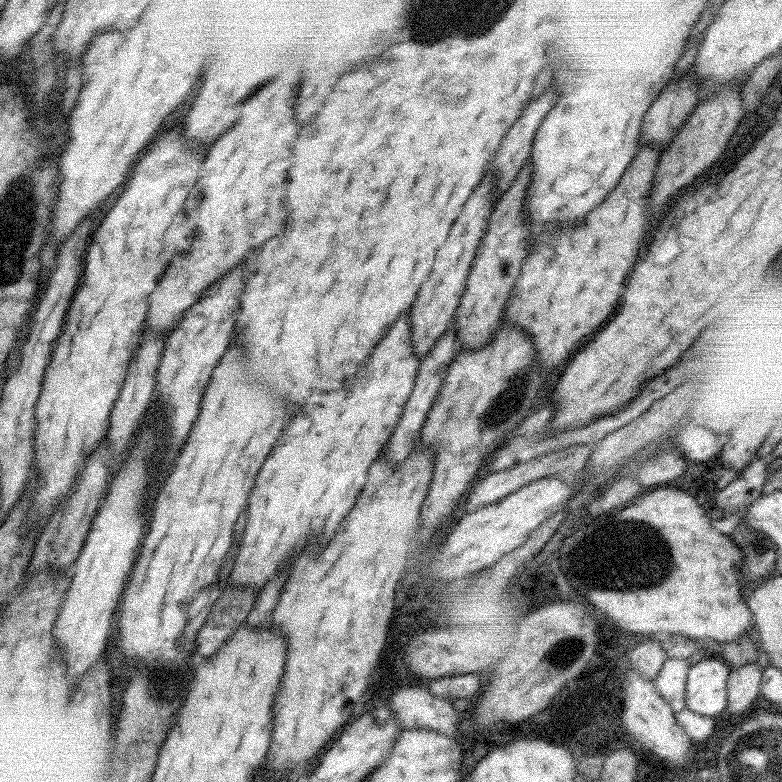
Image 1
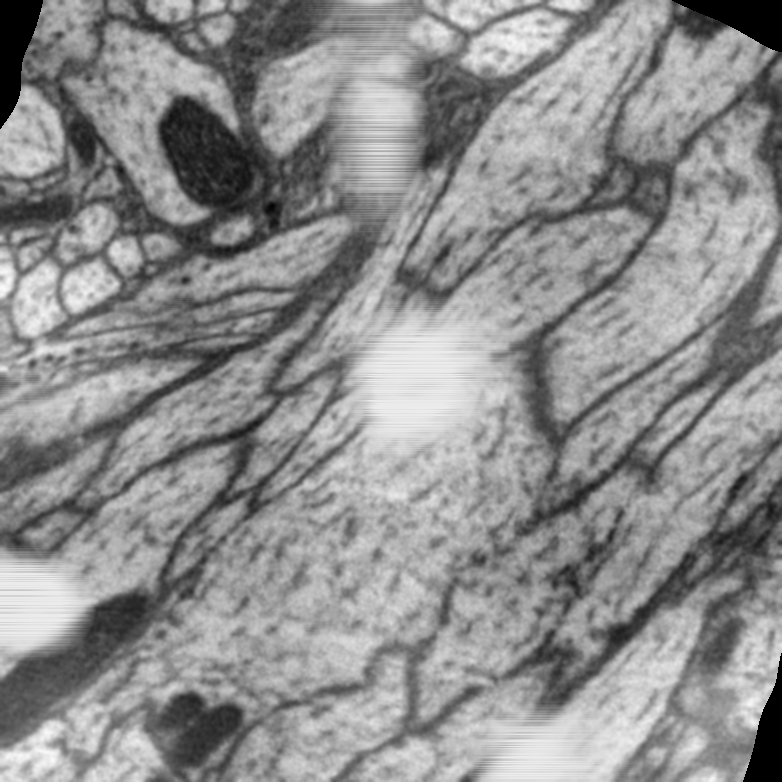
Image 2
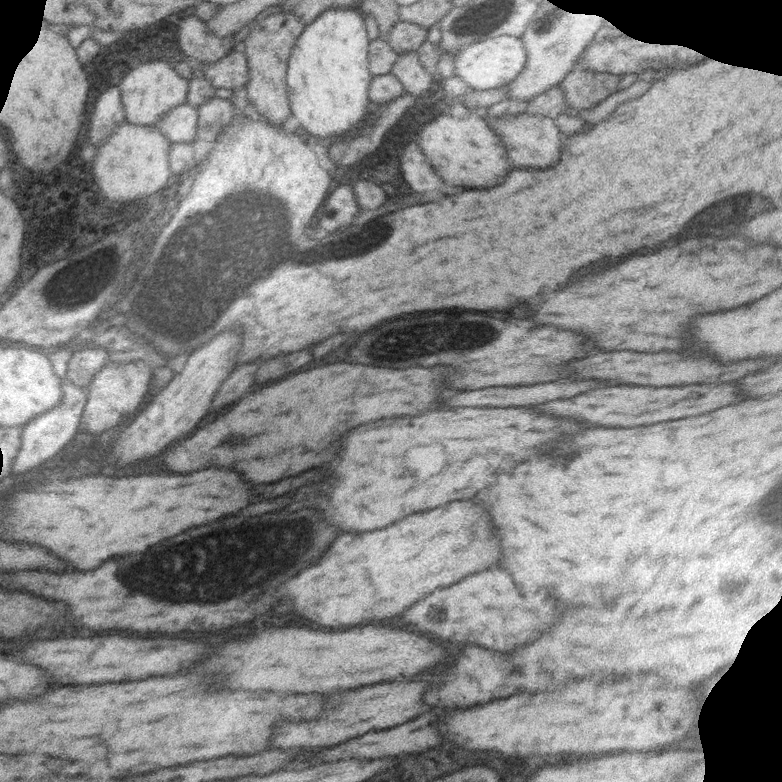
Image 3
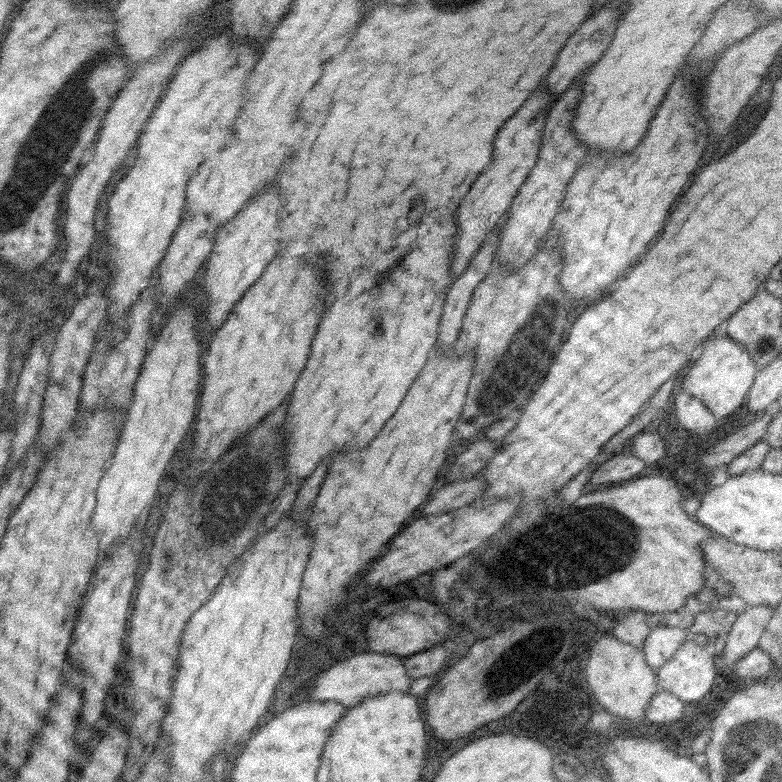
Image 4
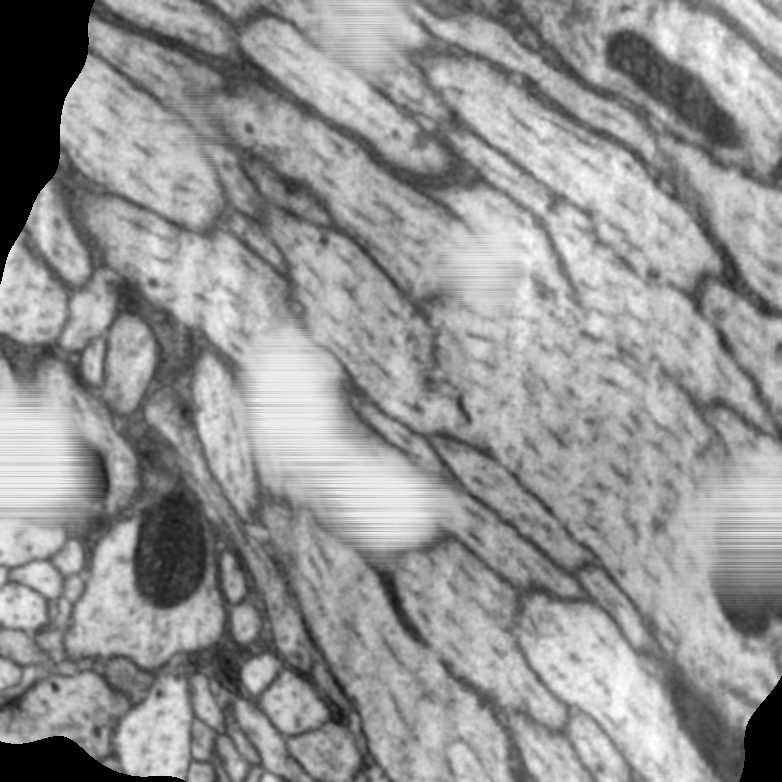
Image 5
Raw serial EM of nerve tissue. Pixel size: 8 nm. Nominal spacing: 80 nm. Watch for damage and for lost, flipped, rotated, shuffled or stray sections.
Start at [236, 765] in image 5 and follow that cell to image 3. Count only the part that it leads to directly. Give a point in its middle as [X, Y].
[408, 70]

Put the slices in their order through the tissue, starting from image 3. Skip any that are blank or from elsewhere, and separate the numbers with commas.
3, 4, 5, 1, 2

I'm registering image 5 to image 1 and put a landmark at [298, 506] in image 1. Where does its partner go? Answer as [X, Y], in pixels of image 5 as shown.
[307, 269]

